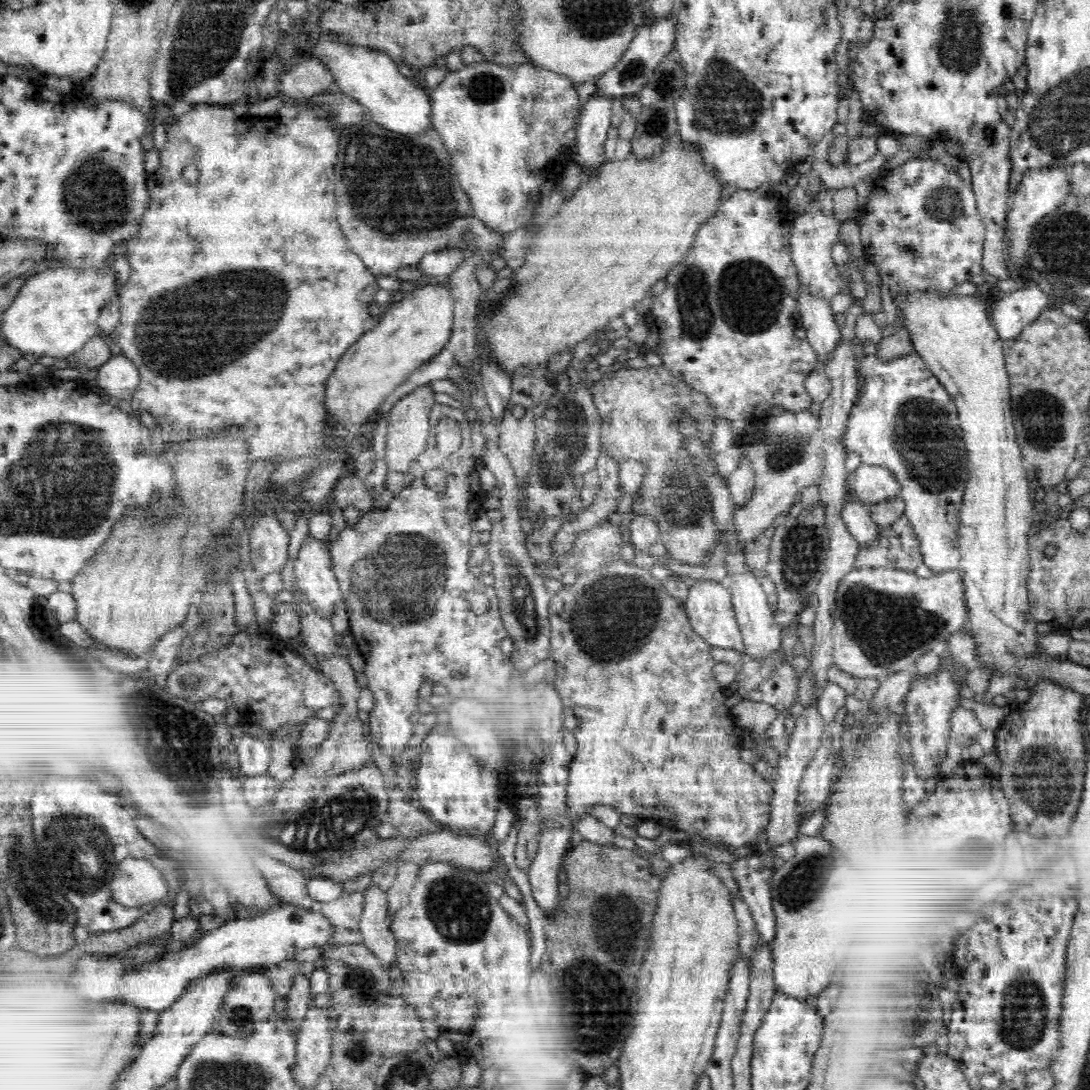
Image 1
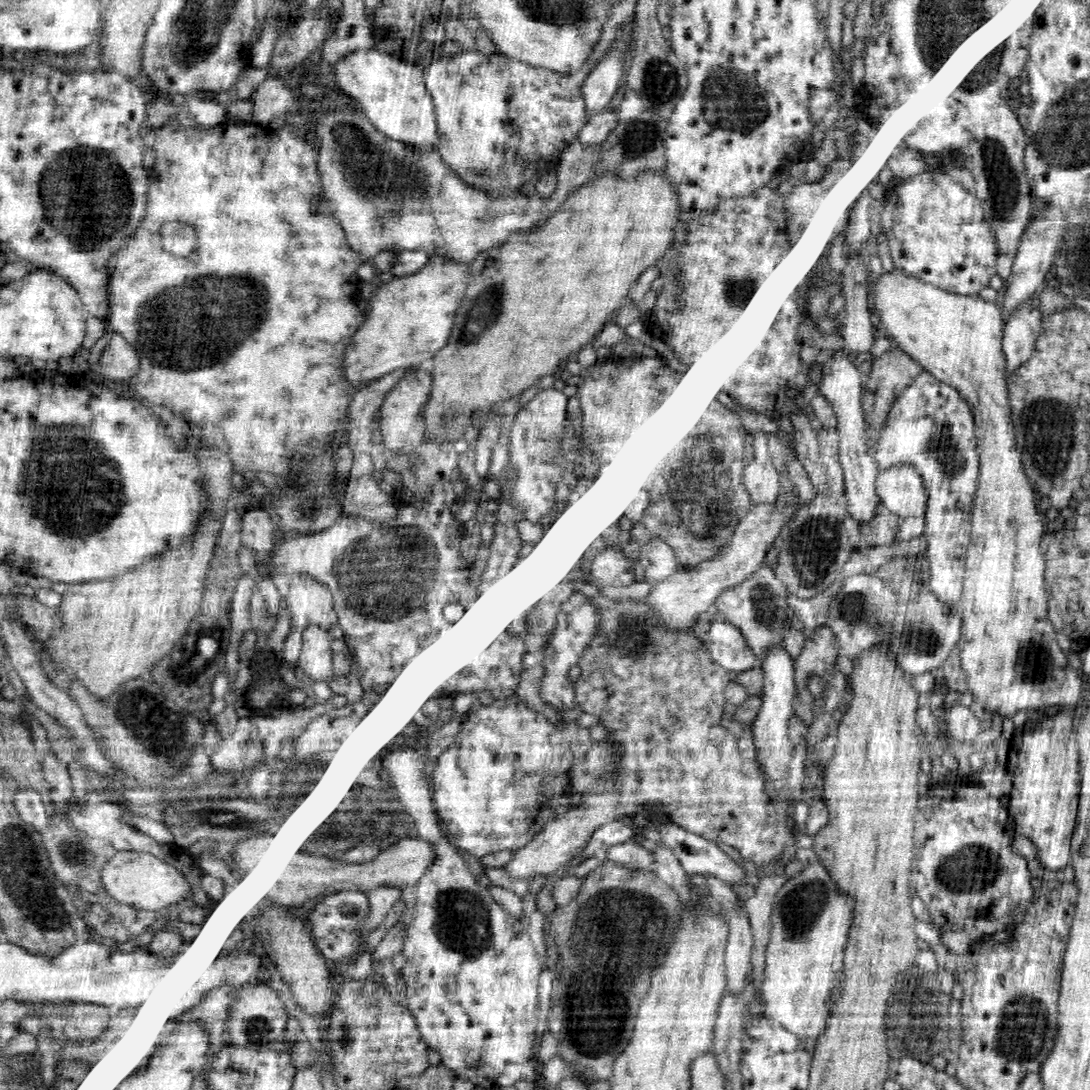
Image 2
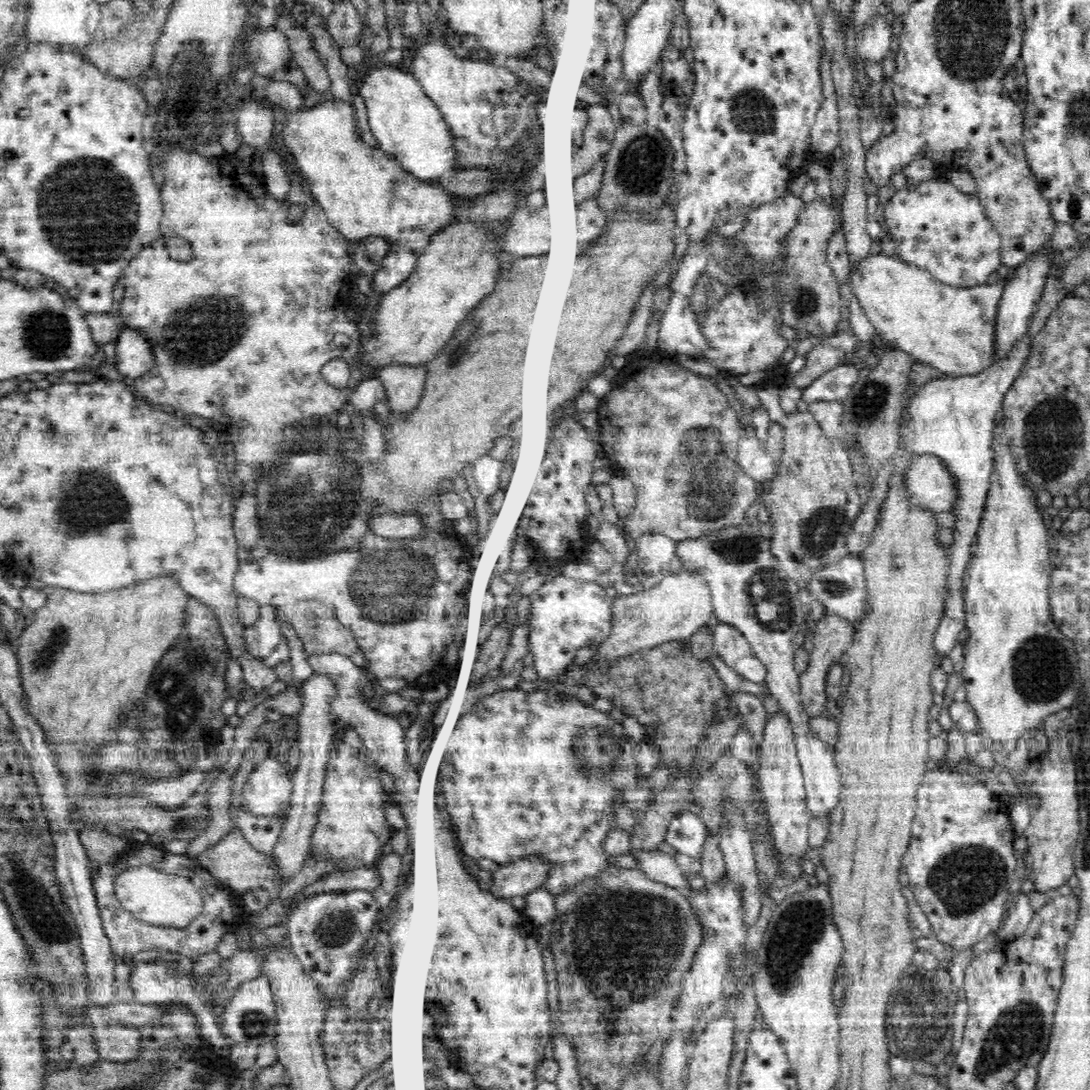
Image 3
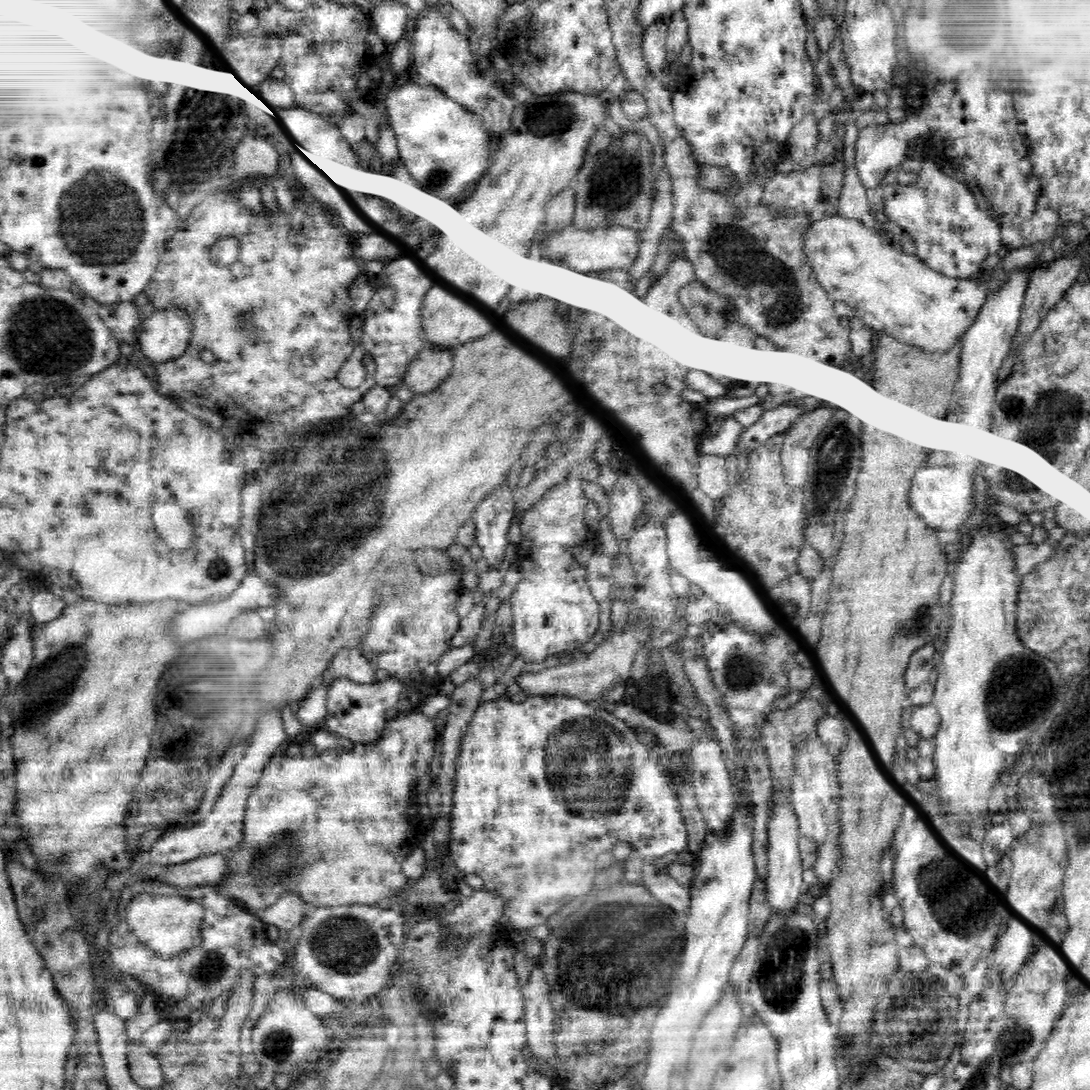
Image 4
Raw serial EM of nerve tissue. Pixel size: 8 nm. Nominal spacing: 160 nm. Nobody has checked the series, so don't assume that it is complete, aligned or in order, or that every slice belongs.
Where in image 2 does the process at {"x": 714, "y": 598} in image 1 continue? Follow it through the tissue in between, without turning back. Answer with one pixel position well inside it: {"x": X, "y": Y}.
{"x": 728, "y": 645}

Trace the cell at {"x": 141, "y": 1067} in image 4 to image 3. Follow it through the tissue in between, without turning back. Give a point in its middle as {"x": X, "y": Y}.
{"x": 116, "y": 1042}

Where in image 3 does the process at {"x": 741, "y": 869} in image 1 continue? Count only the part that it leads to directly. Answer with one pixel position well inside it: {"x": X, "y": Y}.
{"x": 687, "y": 834}

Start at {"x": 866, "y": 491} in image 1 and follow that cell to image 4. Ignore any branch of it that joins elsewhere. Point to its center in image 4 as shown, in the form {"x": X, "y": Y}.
{"x": 942, "y": 493}

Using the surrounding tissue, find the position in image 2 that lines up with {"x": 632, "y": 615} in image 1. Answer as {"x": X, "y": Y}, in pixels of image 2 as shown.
{"x": 646, "y": 627}

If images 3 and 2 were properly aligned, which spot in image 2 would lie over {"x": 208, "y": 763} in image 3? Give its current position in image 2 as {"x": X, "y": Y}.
{"x": 212, "y": 759}

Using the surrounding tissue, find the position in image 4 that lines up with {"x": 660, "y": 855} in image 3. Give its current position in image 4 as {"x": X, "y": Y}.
{"x": 647, "y": 861}

